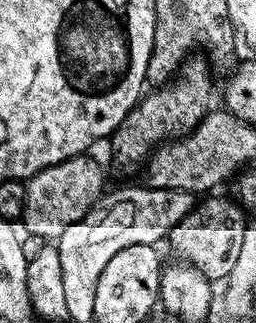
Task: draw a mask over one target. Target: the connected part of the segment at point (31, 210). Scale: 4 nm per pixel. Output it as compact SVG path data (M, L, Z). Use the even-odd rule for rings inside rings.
M87 155L70 157L68 161L42 169L26 182L27 198L21 221L27 224L27 233L41 235L45 239L62 238L67 228L81 220L95 206L105 186L98 163L89 158Z

